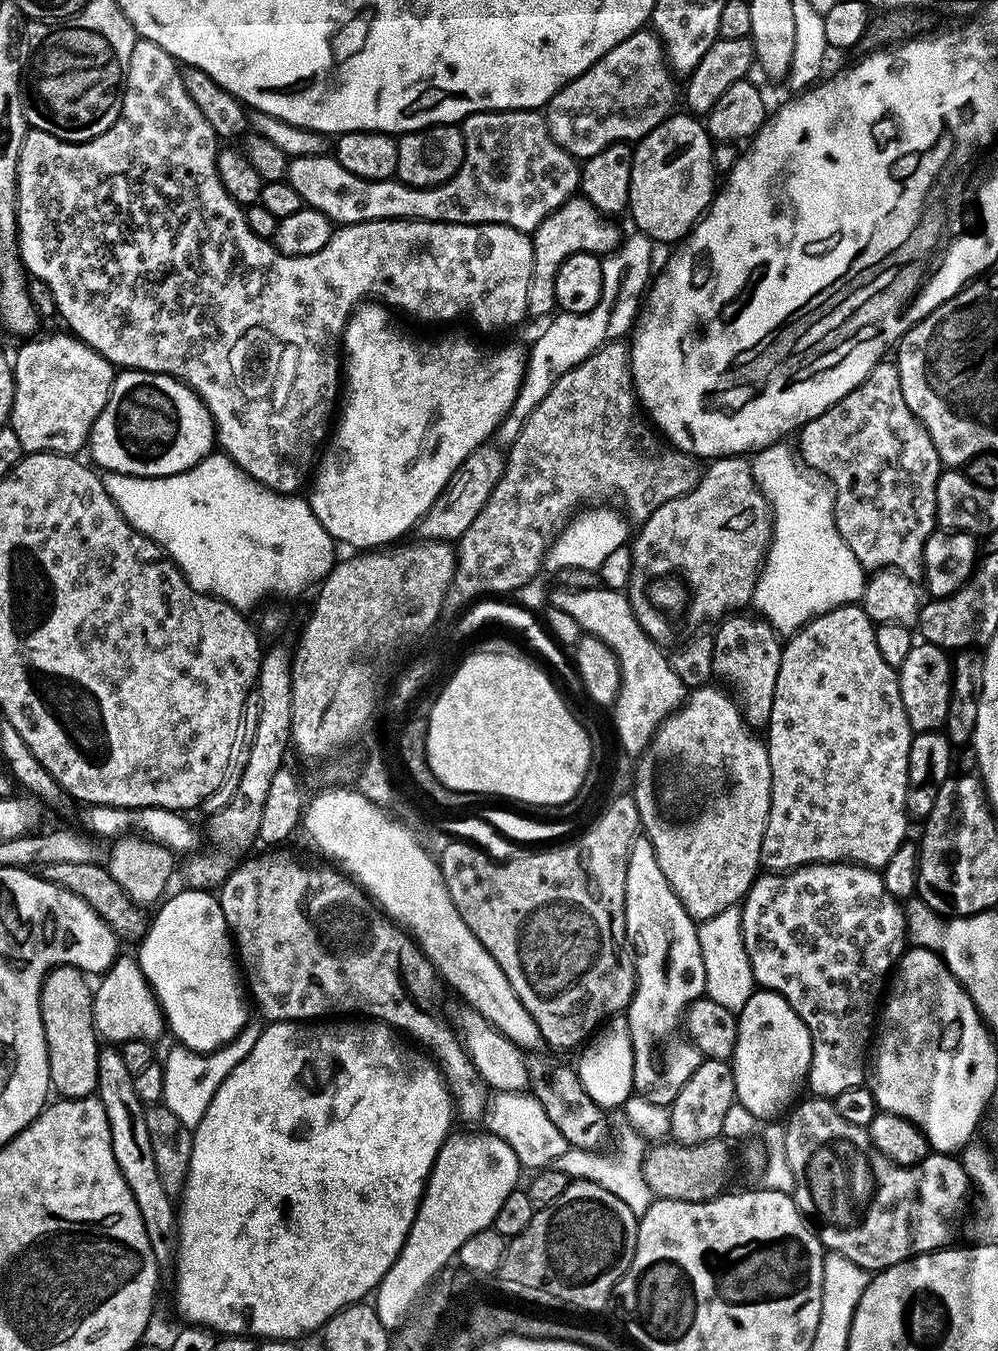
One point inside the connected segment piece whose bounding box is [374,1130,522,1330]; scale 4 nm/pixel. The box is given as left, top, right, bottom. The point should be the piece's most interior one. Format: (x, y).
(474, 1175)

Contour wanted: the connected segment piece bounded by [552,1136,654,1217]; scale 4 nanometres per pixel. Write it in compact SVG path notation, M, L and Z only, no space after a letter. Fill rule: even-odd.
M632 1136L626 1147L610 1156L603 1151L571 1147L562 1158L555 1160L553 1171L564 1173L570 1180L586 1180L609 1190L615 1197L621 1198L630 1206L636 1216L644 1216L654 1203L648 1179L645 1177L644 1162L648 1157L647 1139L641 1136Z

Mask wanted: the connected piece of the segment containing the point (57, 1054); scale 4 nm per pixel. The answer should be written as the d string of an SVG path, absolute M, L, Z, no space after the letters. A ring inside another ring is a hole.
M56 968L44 980L40 995L40 1009L44 1019L44 1029L48 1039L47 1068L52 1075L52 1088L57 1097L65 1100L86 1100L97 1095L99 1086L99 1058L102 1053L102 1040L96 1031L95 995L93 985L88 985L89 977L79 968Z

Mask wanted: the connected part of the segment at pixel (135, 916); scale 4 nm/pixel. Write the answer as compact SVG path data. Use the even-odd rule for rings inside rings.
M36 863L32 869L34 876L43 881L66 888L74 894L78 894L91 906L94 911L104 918L106 924L111 926L113 932L123 941L141 941L150 929L150 920L139 905L122 890L122 886L114 880L111 871L103 865L67 865L65 863Z

